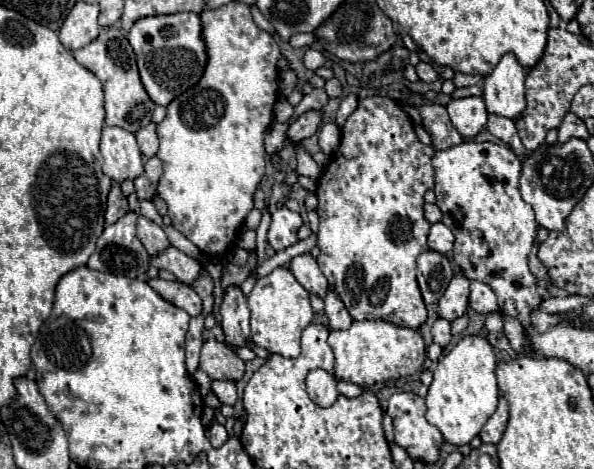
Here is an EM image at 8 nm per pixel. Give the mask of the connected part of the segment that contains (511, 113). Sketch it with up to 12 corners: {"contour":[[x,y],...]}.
{"contour":[[502,56],[484,80],[488,112],[510,120],[526,108],[526,68]]}

